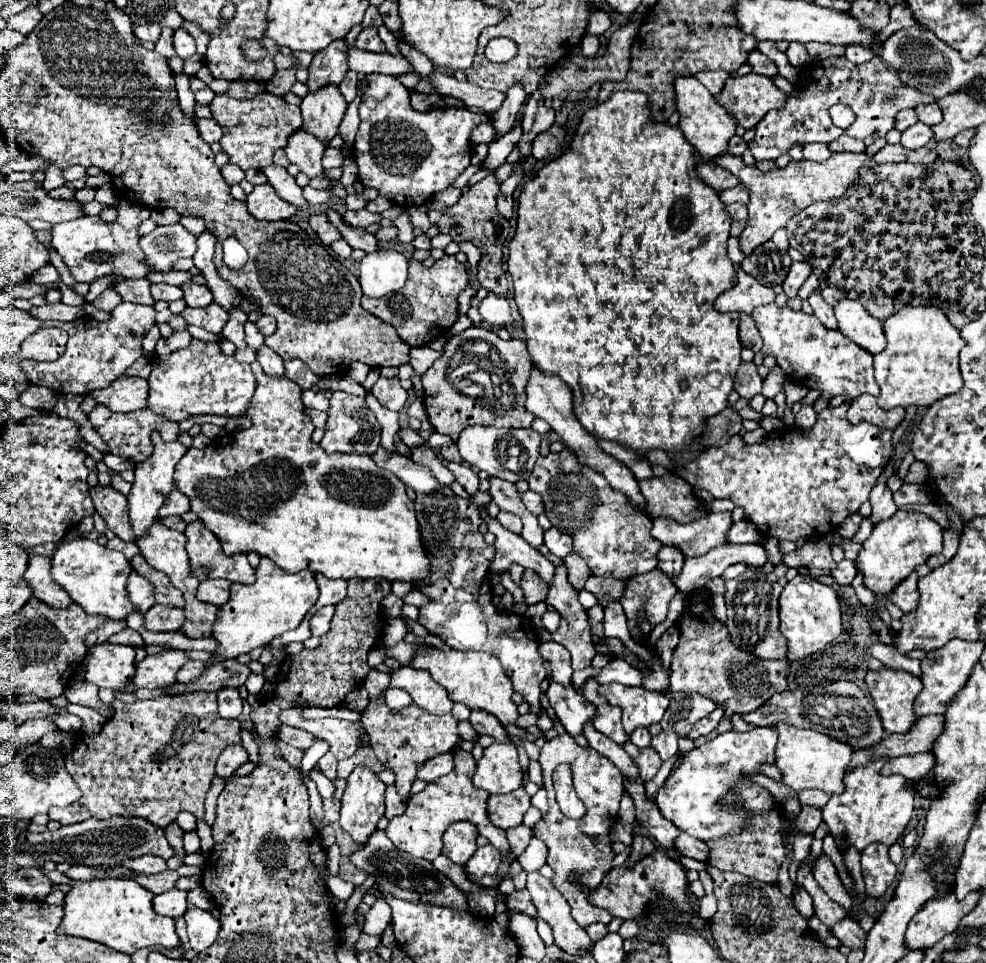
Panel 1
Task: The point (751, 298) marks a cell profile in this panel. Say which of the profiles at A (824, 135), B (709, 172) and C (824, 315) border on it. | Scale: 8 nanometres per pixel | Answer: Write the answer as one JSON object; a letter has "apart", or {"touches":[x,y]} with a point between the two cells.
{"A":"apart","B":"apart","C":"apart"}

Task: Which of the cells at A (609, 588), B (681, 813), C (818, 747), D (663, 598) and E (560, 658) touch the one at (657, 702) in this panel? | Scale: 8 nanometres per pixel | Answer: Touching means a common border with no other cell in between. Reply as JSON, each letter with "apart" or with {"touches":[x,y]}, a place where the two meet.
{"A":"apart","B":"apart","C":"apart","D":"apart","E":"apart"}

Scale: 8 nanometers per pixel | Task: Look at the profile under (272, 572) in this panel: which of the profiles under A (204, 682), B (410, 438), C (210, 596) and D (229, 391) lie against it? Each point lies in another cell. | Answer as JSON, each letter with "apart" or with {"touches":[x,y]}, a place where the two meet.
{"A":{"touches":[221,662]},"B":"apart","C":{"touches":[228,596]},"D":"apart"}

